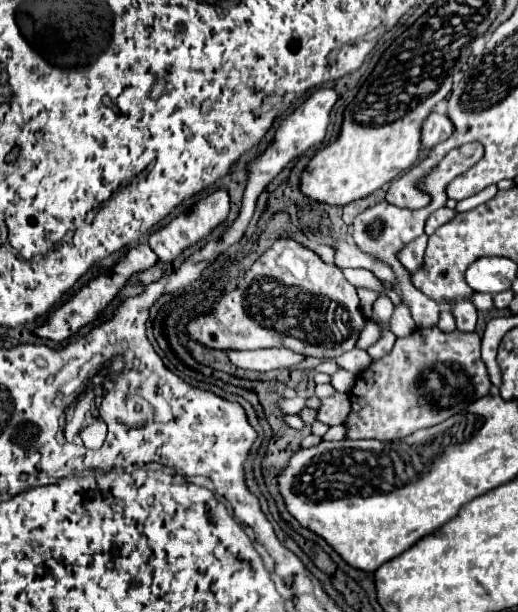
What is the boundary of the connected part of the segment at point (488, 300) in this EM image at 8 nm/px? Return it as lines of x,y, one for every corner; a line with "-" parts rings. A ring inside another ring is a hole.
474,293
474,295
470,295
468,297
478,309
492,309
494,305
492,305
492,295
486,295
486,293

